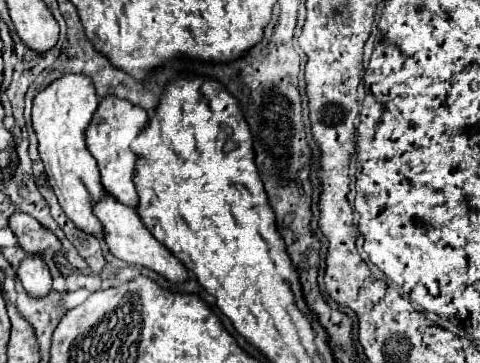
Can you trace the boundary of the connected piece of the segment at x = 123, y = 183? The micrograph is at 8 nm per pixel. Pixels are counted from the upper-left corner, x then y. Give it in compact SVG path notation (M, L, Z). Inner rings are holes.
M104 98L100 102L100 106L94 112L92 124L86 130L86 144L90 154L96 158L98 162L98 170L102 176L102 184L108 190L108 194L112 194L118 202L124 202L126 206L138 208L138 192L136 192L136 184L134 184L134 166L136 166L136 152L132 150L132 140L144 130L148 122L148 114L138 108L132 106L128 100L120 100L120 98Z

